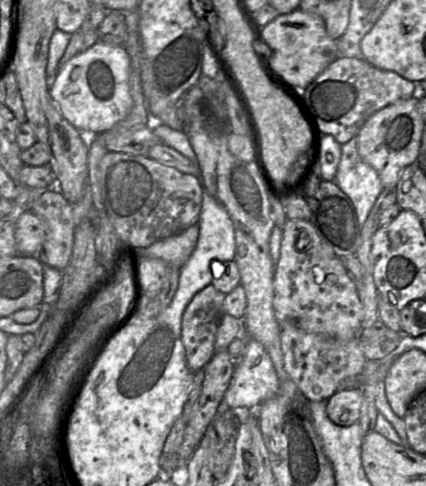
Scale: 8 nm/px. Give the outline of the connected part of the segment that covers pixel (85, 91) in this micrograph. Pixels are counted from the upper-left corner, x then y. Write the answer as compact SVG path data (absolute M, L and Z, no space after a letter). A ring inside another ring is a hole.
M97 42L61 66L49 89L50 96L77 130L101 134L111 130L131 111L130 72L131 59L124 46Z

